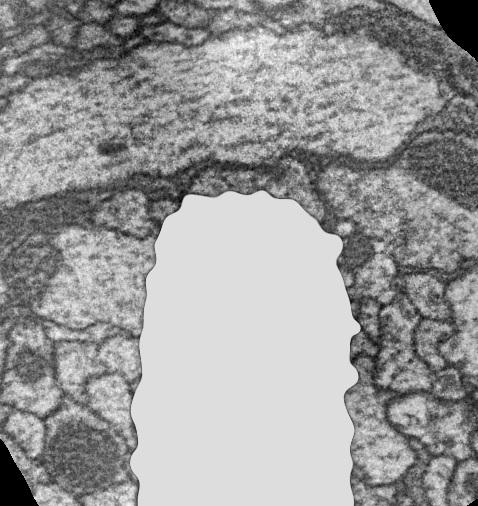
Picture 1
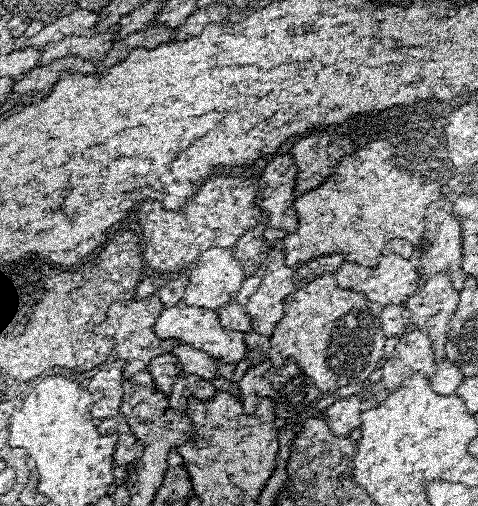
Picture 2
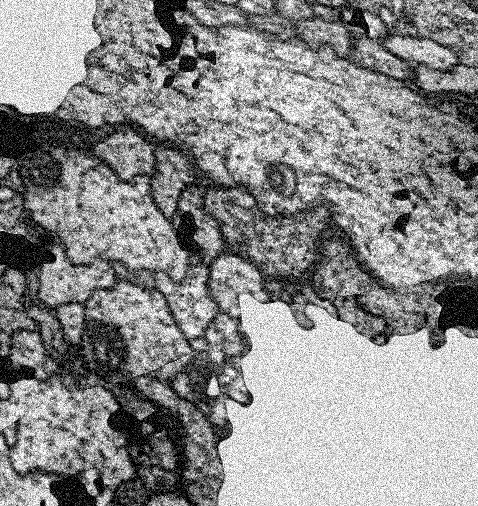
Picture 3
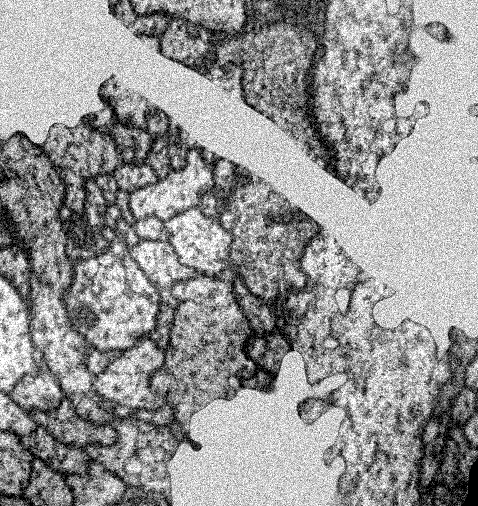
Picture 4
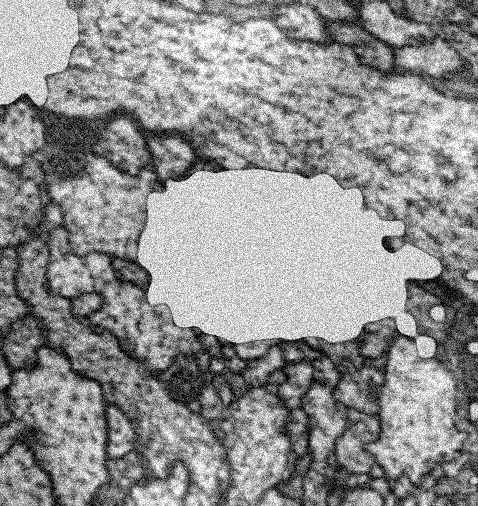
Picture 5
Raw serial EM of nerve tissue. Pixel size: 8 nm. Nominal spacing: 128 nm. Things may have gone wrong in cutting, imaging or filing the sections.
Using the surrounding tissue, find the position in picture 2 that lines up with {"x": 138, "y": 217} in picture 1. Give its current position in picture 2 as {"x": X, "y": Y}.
{"x": 304, "y": 169}

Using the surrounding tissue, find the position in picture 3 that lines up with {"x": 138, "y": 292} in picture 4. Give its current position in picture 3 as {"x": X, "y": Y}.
{"x": 149, "y": 313}

